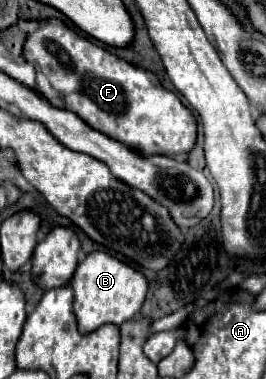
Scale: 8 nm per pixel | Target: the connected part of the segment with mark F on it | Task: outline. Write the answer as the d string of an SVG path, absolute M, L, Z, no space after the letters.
M41 21L39 29L25 43L25 59L37 71L39 93L53 107L77 113L89 127L143 157L181 155L195 147L197 121L175 93L163 89L151 71L133 67L89 39L83 39L63 21Z

